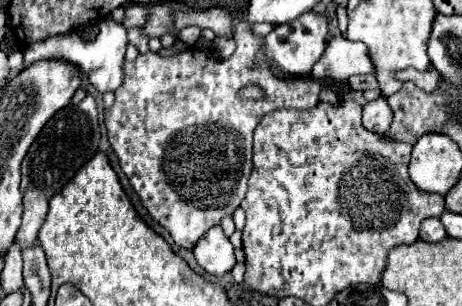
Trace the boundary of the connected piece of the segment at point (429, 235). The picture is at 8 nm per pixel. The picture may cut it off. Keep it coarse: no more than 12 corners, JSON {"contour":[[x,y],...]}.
{"contour":[[438,217],[424,219],[420,239],[438,243],[446,237],[446,229]]}

